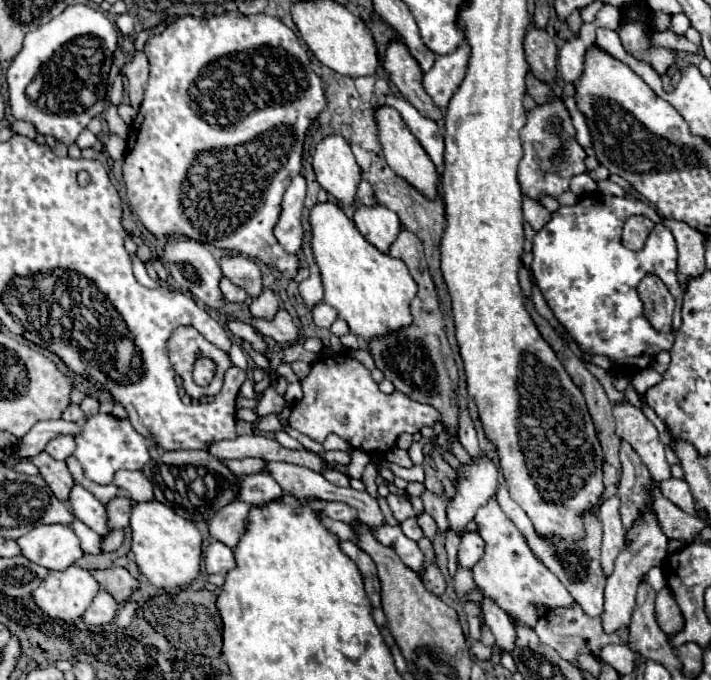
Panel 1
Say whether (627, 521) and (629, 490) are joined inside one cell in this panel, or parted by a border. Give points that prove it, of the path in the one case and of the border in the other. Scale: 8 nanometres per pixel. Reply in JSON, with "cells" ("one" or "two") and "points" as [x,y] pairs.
{"cells":"one","points":[[631,506]]}

